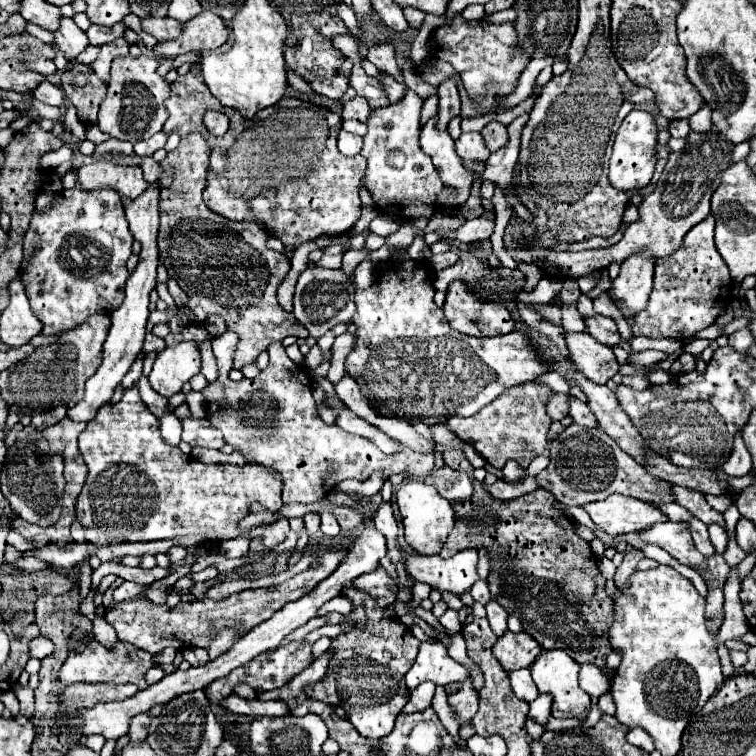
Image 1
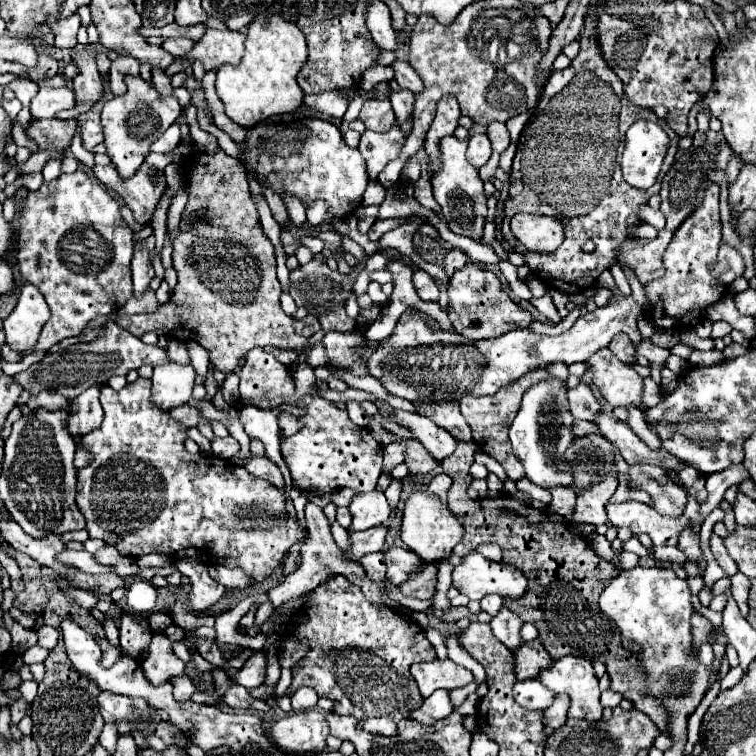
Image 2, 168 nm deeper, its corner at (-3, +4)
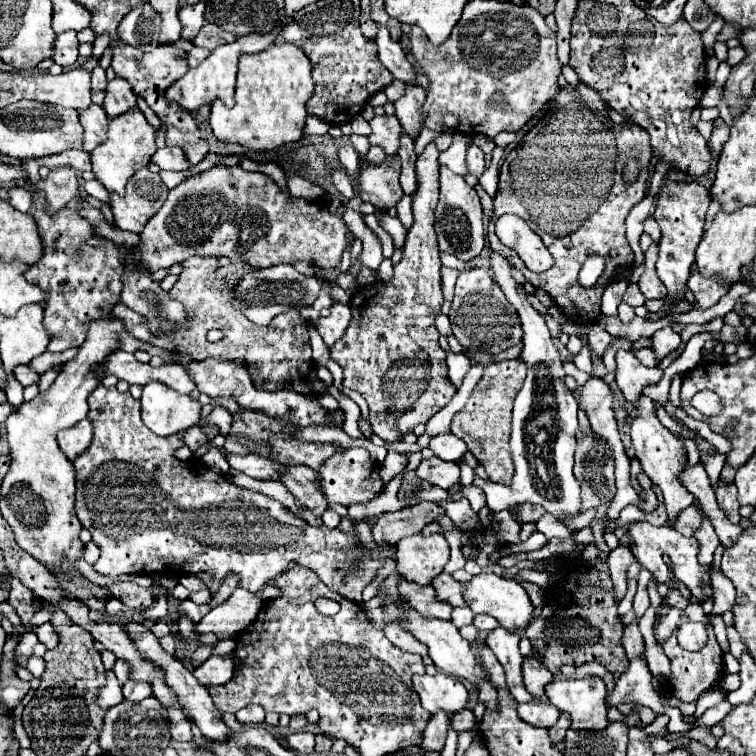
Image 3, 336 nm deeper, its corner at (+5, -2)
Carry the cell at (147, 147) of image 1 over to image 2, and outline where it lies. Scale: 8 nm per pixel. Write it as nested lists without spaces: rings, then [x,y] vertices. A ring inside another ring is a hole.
[[[173,123],[153,145],[151,145],[151,151],[157,151],[157,153],[169,153],[173,151],[181,141],[181,135],[179,135],[179,125]]]

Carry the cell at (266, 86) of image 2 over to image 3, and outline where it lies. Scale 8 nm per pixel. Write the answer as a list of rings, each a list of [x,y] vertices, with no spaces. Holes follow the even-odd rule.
[[[293,43],[273,45],[255,55],[243,55],[237,71],[235,105],[227,109],[221,101],[215,101],[209,115],[213,135],[221,143],[241,145],[249,151],[273,151],[287,143],[295,143],[303,135],[307,111],[305,103],[313,93],[311,61]]]

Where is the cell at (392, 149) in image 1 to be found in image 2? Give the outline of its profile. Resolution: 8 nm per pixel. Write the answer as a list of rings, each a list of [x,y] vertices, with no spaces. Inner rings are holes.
[[[397,121],[385,133],[375,133],[375,131],[367,129],[361,135],[361,143],[357,149],[361,151],[361,155],[367,161],[369,181],[375,183],[379,173],[387,167],[387,163],[391,163],[393,159],[397,159],[401,155],[401,149],[403,149],[407,137],[409,137],[409,133],[405,133]]]

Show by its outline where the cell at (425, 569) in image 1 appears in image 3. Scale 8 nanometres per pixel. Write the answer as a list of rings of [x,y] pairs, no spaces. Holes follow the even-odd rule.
[[[481,573],[481,575],[475,575],[469,585],[467,585],[467,591],[465,591],[465,601],[469,603],[471,611],[473,613],[487,613],[491,617],[495,617],[499,621],[501,627],[505,627],[509,633],[517,631],[517,629],[523,629],[529,625],[529,621],[533,619],[533,603],[527,595],[527,591],[517,583],[517,581],[507,581],[495,573]]]

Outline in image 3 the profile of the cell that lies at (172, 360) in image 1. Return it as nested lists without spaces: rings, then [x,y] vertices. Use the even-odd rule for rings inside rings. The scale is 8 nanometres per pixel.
[[[151,381],[143,387],[141,415],[143,423],[155,435],[167,437],[195,427],[201,417],[201,403],[169,389],[167,385]]]

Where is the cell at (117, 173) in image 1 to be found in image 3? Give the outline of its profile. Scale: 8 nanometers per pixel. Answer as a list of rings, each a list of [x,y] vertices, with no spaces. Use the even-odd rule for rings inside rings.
[[[147,167],[139,169],[127,185],[127,195],[111,195],[111,211],[115,225],[123,231],[141,233],[147,221],[161,209],[169,189],[157,173],[151,173]]]

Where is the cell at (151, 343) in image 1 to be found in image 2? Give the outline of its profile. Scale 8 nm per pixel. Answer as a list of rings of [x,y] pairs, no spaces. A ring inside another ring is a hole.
[[[169,339],[167,357],[169,357],[171,361],[177,361],[177,363],[189,363],[189,355],[187,355],[187,349],[185,349],[185,343],[183,343],[183,341]]]

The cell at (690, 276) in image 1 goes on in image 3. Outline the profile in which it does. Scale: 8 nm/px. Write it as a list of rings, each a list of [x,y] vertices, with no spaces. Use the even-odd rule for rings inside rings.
[[[665,179],[659,191],[655,211],[653,211],[653,217],[663,231],[663,237],[659,241],[657,273],[659,273],[659,279],[665,283],[671,299],[685,299],[685,283],[689,279],[691,265],[695,263],[695,249],[703,237],[705,213],[709,203],[711,203],[709,191],[697,183],[677,183],[677,181]]]

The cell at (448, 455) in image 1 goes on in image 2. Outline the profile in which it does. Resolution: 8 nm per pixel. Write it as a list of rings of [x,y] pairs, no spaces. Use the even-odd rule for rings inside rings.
[[[459,443],[453,455],[441,461],[443,471],[453,477],[447,505],[465,527],[465,535],[453,547],[453,555],[465,557],[475,551],[479,543],[497,543],[503,551],[503,563],[517,567],[529,581],[523,597],[505,599],[503,605],[539,629],[539,641],[553,659],[577,655],[593,661],[603,655],[603,663],[611,679],[609,689],[621,693],[623,699],[631,701],[635,709],[643,711],[661,733],[667,733],[665,711],[661,703],[643,691],[645,675],[637,671],[639,655],[623,649],[617,625],[599,609],[601,591],[605,589],[605,583],[613,579],[613,575],[619,575],[619,569],[603,557],[595,555],[585,537],[571,531],[571,523],[551,521],[547,513],[531,505],[523,505],[511,495],[471,499],[467,489],[473,481],[469,467],[473,465],[475,451],[475,443]]]

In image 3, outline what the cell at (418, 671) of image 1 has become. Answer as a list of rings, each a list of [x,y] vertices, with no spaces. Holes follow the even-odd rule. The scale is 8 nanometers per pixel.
[[[447,673],[437,675],[417,675],[413,677],[413,687],[421,697],[421,705],[429,713],[459,713],[467,705],[467,689],[463,683]]]

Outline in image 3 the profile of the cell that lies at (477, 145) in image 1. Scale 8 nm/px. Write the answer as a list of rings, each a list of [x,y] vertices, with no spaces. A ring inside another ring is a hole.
[[[471,145],[467,151],[467,171],[475,177],[481,177],[485,169],[487,169],[487,165],[483,159],[483,151],[477,145]]]

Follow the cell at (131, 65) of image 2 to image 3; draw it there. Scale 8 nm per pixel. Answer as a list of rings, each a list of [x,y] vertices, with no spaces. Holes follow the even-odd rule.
[[[115,77],[113,81],[109,81],[103,109],[109,115],[109,119],[119,117],[119,115],[127,113],[129,109],[137,109],[137,99],[135,99],[135,95],[129,89],[129,83],[125,79]]]

